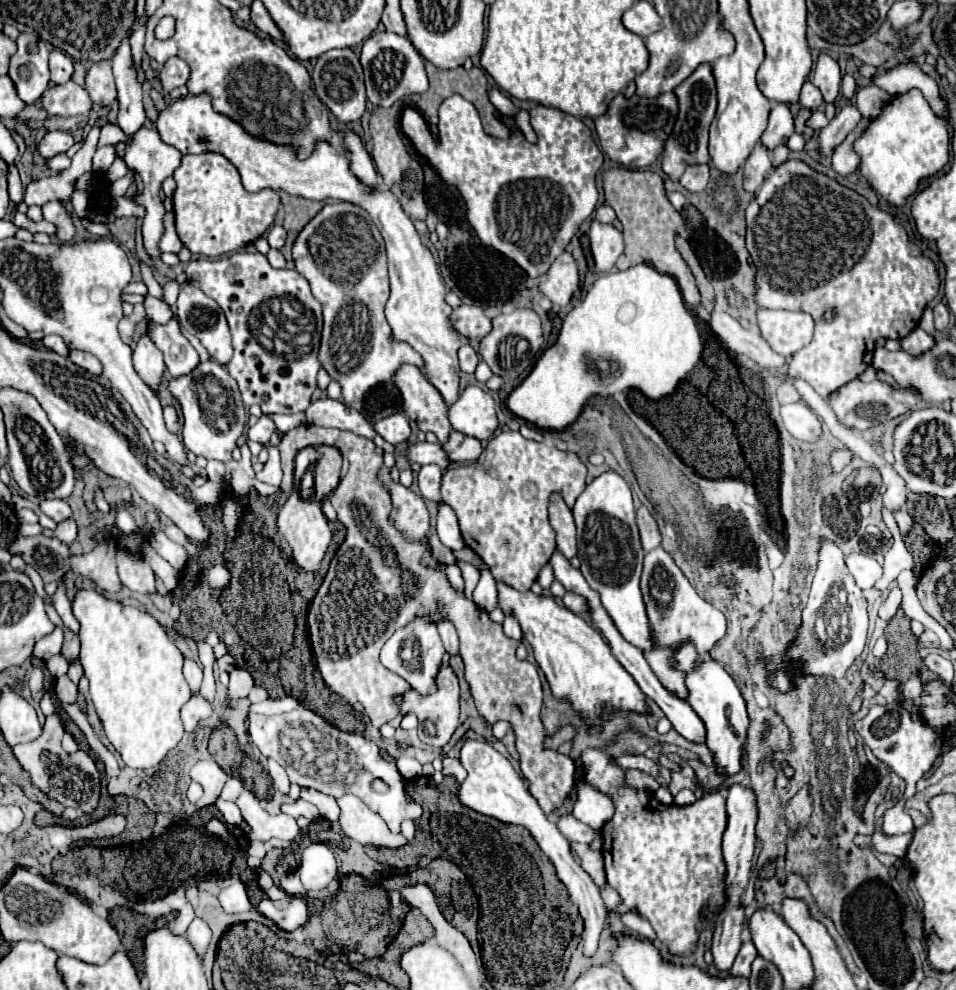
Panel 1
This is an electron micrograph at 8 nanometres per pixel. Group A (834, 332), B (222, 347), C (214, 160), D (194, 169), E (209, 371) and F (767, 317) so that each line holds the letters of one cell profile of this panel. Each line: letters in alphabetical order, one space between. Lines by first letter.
A
B
C D
E
F

